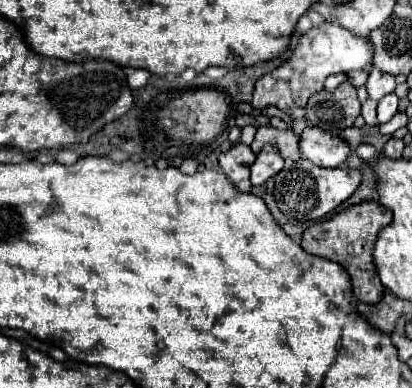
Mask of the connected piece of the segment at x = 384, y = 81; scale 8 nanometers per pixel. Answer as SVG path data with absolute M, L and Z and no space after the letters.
M371 69L369 71L369 79L367 79L367 93L369 93L369 99L383 99L385 95L393 93L395 91L395 77L393 75L387 75L379 69Z

